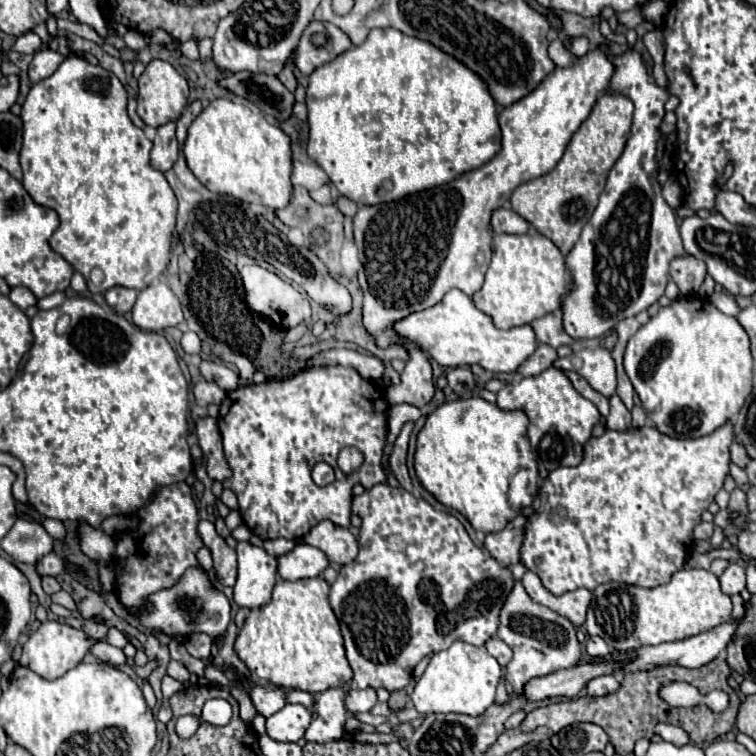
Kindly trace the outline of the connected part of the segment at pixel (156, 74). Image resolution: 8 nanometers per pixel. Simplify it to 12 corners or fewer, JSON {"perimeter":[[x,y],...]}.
{"perimeter":[[165,60],[139,78],[137,114],[149,128],[177,120],[187,80]]}

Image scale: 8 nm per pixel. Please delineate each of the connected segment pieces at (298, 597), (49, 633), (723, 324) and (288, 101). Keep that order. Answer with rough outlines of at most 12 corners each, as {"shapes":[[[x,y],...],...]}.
{"shapes":[[[321,576],[277,580],[235,652],[253,676],[315,694],[353,670]],[[43,622],[19,664],[57,680],[89,652],[83,630]],[[681,296],[631,336],[625,372],[671,438],[751,394],[737,318]],[[245,70],[217,84],[273,124],[293,116],[295,96],[277,76]]]}

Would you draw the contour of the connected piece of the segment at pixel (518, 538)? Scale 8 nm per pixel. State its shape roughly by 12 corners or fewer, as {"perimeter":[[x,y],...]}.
{"perimeter":[[525,516],[487,534],[485,548],[501,566],[521,562]]}

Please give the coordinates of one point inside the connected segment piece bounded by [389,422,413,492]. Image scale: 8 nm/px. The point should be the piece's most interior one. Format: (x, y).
(398, 460)

